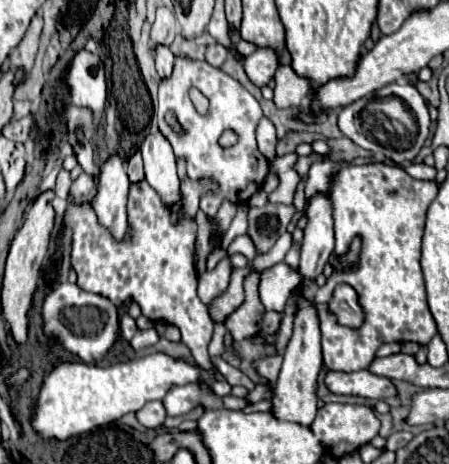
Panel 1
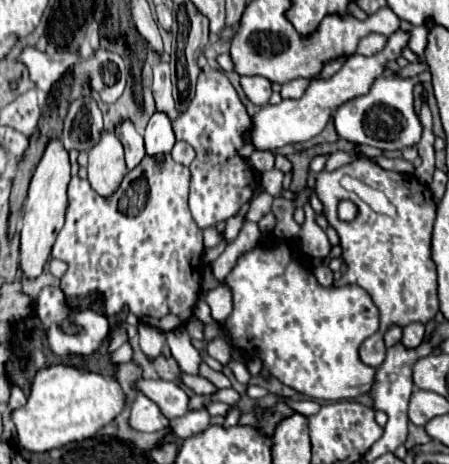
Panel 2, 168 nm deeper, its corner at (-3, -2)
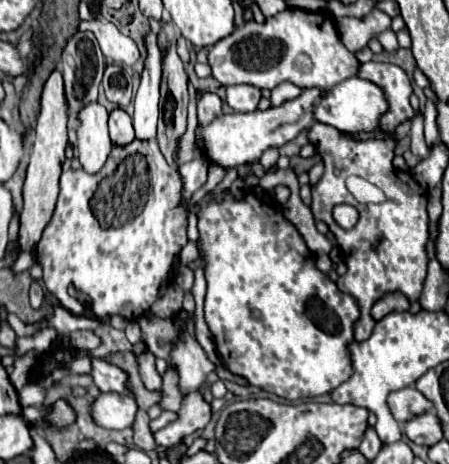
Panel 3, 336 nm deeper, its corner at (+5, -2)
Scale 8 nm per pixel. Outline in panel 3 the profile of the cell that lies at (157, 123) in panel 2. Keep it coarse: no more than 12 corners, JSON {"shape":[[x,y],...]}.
{"shape":[[144,35],[146,61],[134,97],[138,139],[156,137],[164,51]]}

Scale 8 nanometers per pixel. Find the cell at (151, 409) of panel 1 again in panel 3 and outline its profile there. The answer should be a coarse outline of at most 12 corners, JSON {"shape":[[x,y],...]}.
{"shape":[[100,393],[90,411],[104,429],[132,427],[138,405],[128,395]]}

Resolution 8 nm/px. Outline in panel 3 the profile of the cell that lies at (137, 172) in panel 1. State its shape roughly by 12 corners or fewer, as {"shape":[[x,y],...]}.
{"shape":[[124,109],[110,111],[110,137],[116,145],[136,139]]}

